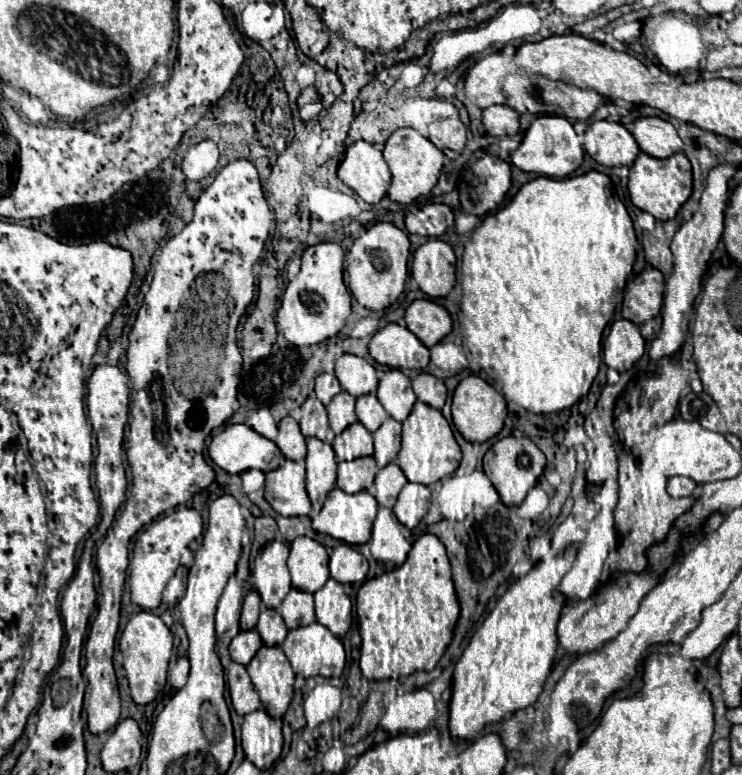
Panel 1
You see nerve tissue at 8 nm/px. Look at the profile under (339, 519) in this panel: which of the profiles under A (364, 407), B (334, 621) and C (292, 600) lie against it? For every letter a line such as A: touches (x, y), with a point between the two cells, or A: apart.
A: apart
B: apart
C: apart

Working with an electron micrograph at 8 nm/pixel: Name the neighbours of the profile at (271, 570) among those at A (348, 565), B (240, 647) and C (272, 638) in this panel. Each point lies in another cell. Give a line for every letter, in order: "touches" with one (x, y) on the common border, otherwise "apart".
A: apart
B: apart
C: touches (269, 607)

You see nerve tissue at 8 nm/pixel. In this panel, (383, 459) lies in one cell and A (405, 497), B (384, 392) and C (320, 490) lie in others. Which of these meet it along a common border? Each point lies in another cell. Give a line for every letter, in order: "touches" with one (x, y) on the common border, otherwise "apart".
A: apart
B: touches (395, 419)
C: apart

